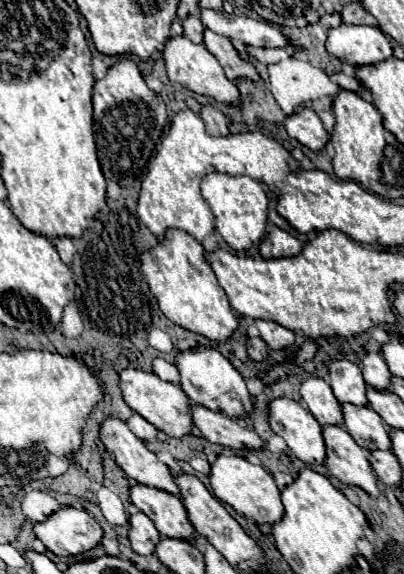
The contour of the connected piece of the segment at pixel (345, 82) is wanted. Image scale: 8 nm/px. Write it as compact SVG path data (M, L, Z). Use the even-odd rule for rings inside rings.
M336 73L336 75L332 75L330 77L334 83L338 83L342 89L346 89L346 91L354 91L354 93L360 93L360 91L364 91L364 87L362 87L362 83L356 79L356 77L348 77L348 75L344 75L344 73Z

